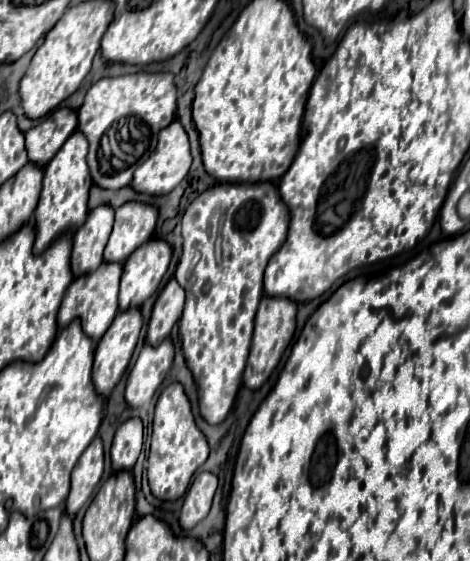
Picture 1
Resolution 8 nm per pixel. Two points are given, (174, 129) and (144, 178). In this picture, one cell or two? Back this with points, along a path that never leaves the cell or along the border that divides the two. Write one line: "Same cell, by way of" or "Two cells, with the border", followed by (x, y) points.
Same cell, by way of (154, 172), (142, 174)

